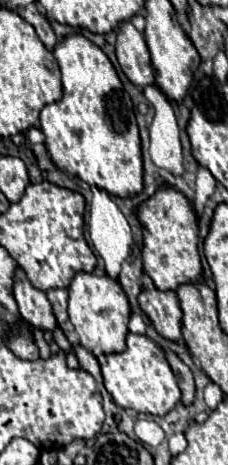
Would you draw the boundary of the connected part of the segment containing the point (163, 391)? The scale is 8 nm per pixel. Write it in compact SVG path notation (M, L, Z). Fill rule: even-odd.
M128 334L126 350L106 356L106 362L102 364L102 376L106 390L120 408L164 416L176 406L176 402L180 402L176 376L172 374L162 348L156 346L148 336Z

